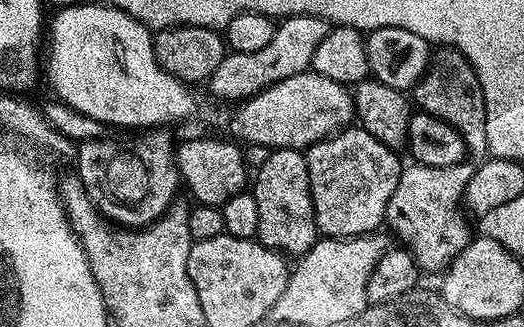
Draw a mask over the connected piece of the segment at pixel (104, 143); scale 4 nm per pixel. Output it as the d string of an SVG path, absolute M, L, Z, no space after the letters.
M154 129L151 135L142 135L138 139L138 147L117 147L112 140L107 137L97 139L87 139L81 144L78 151L78 168L76 174L86 188L93 189L97 195L96 206L107 219L115 224L129 227L131 229L141 229L160 219L170 208L171 203L175 202L180 189L180 176L178 174L178 164L176 162L176 147L165 135L165 130Z

